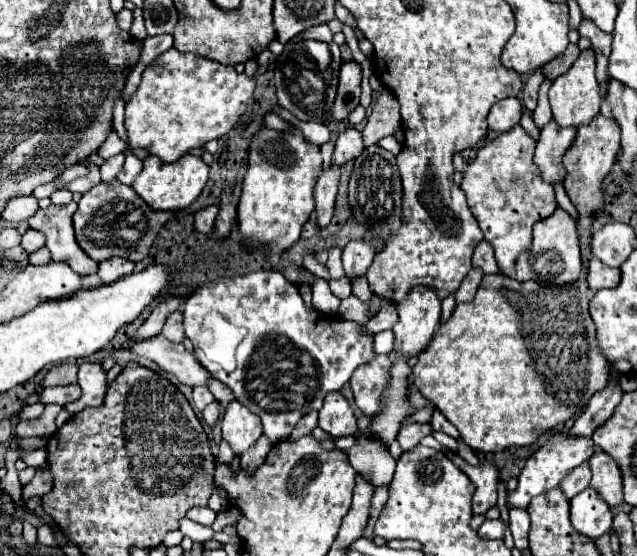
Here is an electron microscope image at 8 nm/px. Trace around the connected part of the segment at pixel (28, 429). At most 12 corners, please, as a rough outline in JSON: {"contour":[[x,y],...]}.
{"contour":[[48,405],[34,421],[18,421],[18,437],[48,437],[62,407]]}

